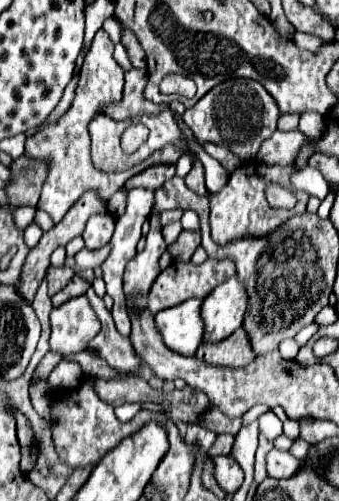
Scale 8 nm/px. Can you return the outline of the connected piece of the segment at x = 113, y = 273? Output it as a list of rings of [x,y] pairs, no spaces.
[[[135,189],[135,191],[129,191],[125,212],[117,219],[117,223],[115,223],[115,233],[113,233],[113,237],[111,237],[111,241],[109,241],[111,253],[109,253],[109,257],[107,257],[107,259],[103,261],[103,265],[101,265],[101,269],[103,269],[103,273],[105,273],[103,279],[105,279],[105,283],[107,283],[107,293],[109,293],[109,295],[113,297],[113,301],[115,301],[111,313],[113,313],[117,331],[119,331],[121,335],[125,335],[125,337],[127,337],[129,331],[131,331],[131,319],[127,317],[127,303],[125,303],[125,295],[123,295],[123,289],[121,289],[121,287],[123,287],[123,269],[125,269],[127,261],[133,259],[135,253],[137,253],[137,243],[139,243],[139,239],[141,239],[141,225],[145,223],[145,219],[147,219],[149,213],[151,213],[151,203],[153,203],[153,191],[151,191],[151,189]]]

